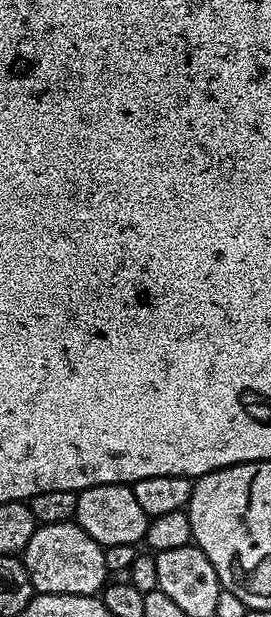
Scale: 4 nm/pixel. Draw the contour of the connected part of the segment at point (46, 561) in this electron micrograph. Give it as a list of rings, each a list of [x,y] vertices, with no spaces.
[[[42,524],[35,530],[31,542],[27,542],[23,563],[34,589],[44,594],[71,594],[91,596],[100,593],[107,583],[105,548],[81,529],[80,524]]]

